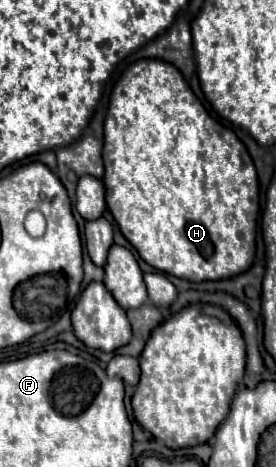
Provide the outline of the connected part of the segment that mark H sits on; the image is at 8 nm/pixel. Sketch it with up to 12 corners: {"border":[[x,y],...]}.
{"border":[[180,70],[104,120],[106,204],[156,270],[246,272],[258,178]]}

